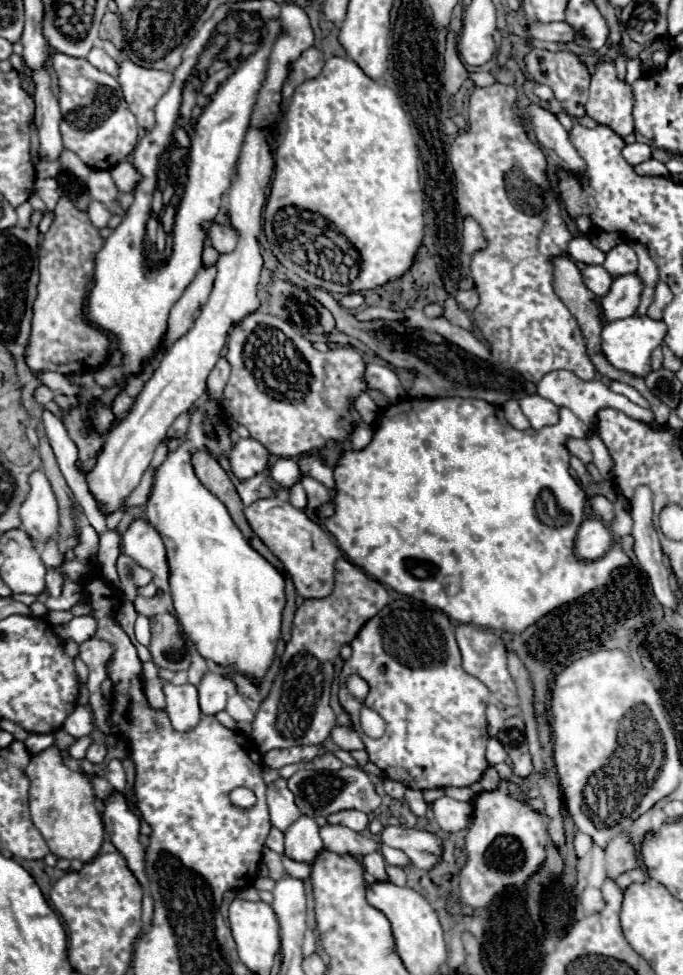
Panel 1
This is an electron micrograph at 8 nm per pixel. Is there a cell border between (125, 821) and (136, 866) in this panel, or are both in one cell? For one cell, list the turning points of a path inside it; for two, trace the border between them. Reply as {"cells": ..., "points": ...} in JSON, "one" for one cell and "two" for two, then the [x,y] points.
{"cells":"one","points":[[131,844]]}

